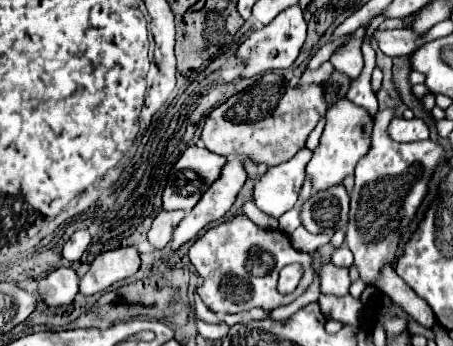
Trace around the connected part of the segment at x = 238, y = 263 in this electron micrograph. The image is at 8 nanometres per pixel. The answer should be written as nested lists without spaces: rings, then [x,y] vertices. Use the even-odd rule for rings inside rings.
[[[244,214],[234,216],[230,222],[218,224],[200,236],[190,246],[190,262],[204,278],[204,284],[198,288],[198,296],[216,314],[240,314],[252,308],[272,310],[290,304],[304,294],[316,278],[310,254],[296,250],[290,244],[290,238],[280,230],[262,230]],[[292,262],[304,264],[304,280],[292,294],[282,296],[276,290],[278,272]]]

